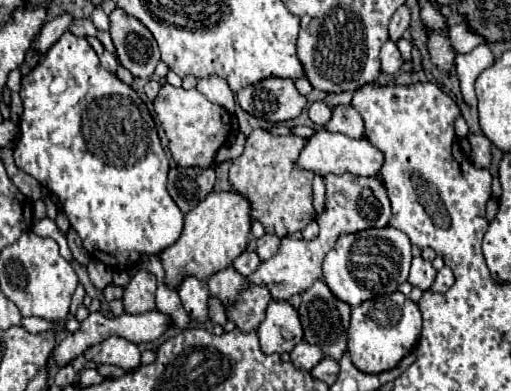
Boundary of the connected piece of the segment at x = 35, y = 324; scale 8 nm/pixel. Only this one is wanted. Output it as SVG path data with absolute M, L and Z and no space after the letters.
M23 317L21 319L21 327L25 327L29 333L41 333L41 331L47 331L47 329L63 329L61 325L55 325L55 323L49 323L45 319L35 319L35 317Z

